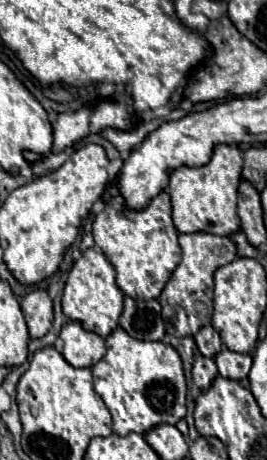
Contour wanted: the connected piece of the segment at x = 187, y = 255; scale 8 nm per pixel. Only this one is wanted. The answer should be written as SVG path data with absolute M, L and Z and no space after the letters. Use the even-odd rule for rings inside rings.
M205 231L197 233L181 233L179 235L179 245L183 249L181 263L175 269L175 275L167 281L159 303L163 307L163 323L167 333L175 337L187 337L195 335L197 329L205 327L211 323L211 313L213 313L213 273L231 263L237 257L237 247L231 241L231 237L223 235L213 235Z

